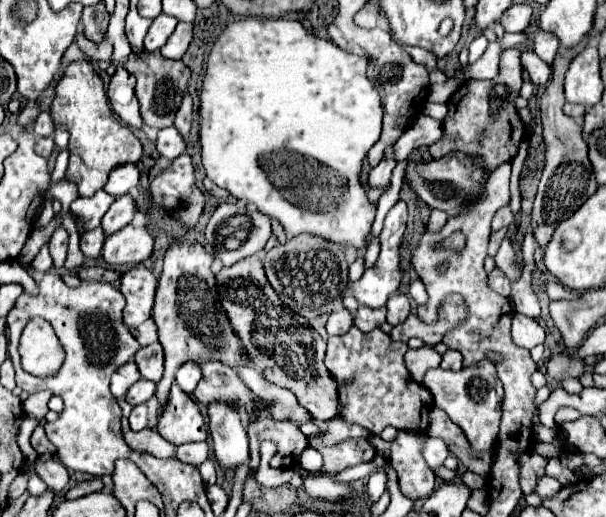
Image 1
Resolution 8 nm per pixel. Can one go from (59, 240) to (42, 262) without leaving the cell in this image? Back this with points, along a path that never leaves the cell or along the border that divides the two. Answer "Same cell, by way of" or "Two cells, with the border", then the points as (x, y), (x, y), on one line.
Two cells, with the border (48, 244), (48, 249), (53, 259), (52, 271)

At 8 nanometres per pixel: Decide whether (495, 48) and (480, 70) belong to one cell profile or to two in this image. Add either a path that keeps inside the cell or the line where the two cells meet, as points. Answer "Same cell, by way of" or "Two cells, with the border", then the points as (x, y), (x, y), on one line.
Same cell, by way of (490, 59)

